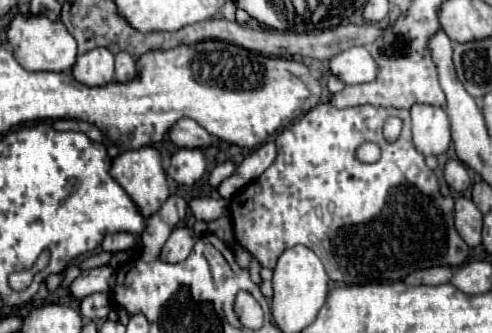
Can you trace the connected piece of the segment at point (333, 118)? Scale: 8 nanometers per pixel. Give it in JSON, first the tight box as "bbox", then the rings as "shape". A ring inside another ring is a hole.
{"bbox":[228,104,468,284],"shape":[[[318,104],[278,134],[276,148],[278,156],[274,164],[260,178],[238,190],[228,202],[234,238],[250,250],[264,268],[274,268],[276,258],[296,244],[312,248],[312,252],[324,262],[330,280],[340,284],[394,282],[404,280],[410,272],[420,268],[456,268],[464,264],[468,246],[454,230],[454,198],[444,198],[440,194],[434,172],[428,170],[424,156],[414,148],[408,110],[376,106],[338,110],[330,104]],[[390,116],[398,116],[404,124],[396,142],[386,142],[382,136],[382,124]],[[364,142],[380,146],[382,156],[376,164],[362,164],[356,158],[356,150]]]}

